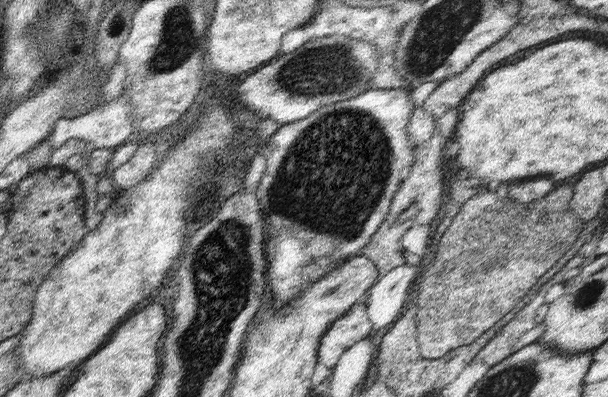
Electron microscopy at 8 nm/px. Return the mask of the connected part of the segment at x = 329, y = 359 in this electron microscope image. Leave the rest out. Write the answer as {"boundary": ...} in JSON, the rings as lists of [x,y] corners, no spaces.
{"boundary":[[[363,297],[346,311],[342,318],[330,324],[319,343],[318,363],[332,370],[346,349],[372,333],[373,324],[370,322],[366,306],[366,298]]]}

